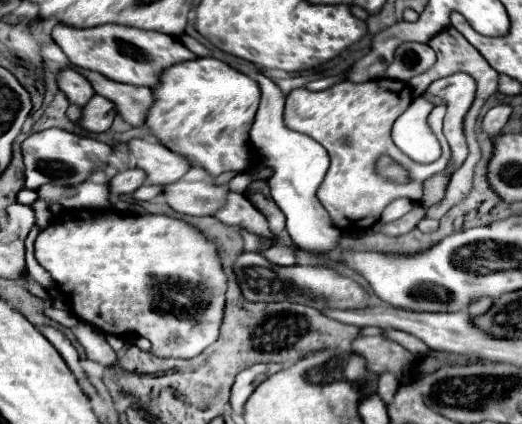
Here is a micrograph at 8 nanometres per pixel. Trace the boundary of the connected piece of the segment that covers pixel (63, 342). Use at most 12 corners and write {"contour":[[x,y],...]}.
{"contour":[[40,327],[40,333],[58,349],[76,375],[82,389],[92,397],[94,387],[84,383],[76,349],[58,329]]}

